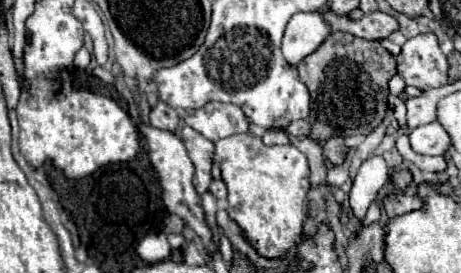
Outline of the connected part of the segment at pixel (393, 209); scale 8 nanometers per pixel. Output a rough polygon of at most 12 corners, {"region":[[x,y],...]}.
{"region":[[414,192],[390,194],[384,208],[390,218],[422,208]]}

